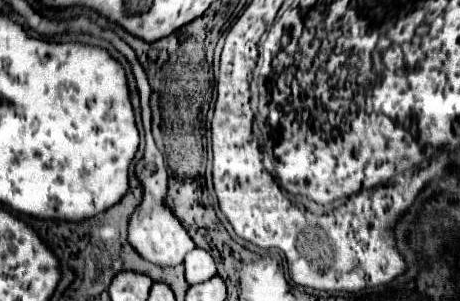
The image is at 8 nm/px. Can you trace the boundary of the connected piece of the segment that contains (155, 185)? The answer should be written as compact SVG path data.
M144 127L146 133L146 149L144 157L134 165L134 173L142 185L142 201L136 207L136 211L130 215L128 223L128 243L138 251L138 255L158 267L174 267L184 261L184 255L190 253L196 245L186 233L186 229L180 225L180 221L172 215L168 207L164 207L164 197L166 197L166 187L168 187L168 167L158 151L150 127Z

